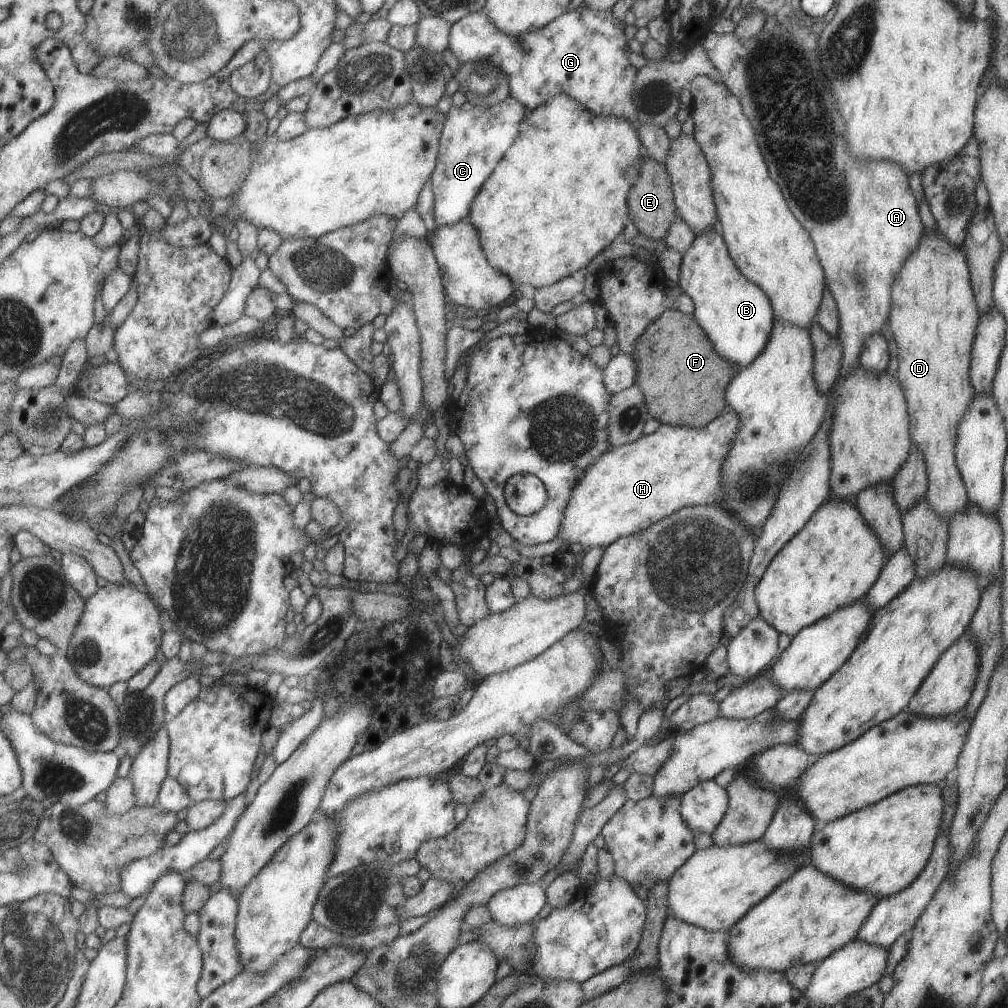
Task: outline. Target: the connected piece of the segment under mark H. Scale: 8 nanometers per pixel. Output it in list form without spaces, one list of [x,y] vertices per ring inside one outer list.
[[[724,410],[717,418],[708,422],[701,428],[680,427],[675,425],[660,425],[653,433],[641,435],[637,440],[624,444],[618,447],[611,447],[605,454],[602,454],[598,459],[583,473],[583,476],[577,481],[573,487],[572,494],[569,495],[568,506],[564,510],[564,517],[560,526],[562,536],[558,532],[558,538],[562,540],[561,549],[569,549],[570,544],[578,542],[585,549],[589,547],[601,546],[605,548],[618,538],[639,532],[641,529],[646,529],[650,524],[657,522],[659,519],[669,516],[672,512],[685,506],[692,507],[697,505],[715,505],[722,500],[723,489],[720,487],[721,469],[725,457],[728,455],[729,449],[732,447],[732,442],[736,436],[737,429],[740,427],[740,420],[734,410]]]

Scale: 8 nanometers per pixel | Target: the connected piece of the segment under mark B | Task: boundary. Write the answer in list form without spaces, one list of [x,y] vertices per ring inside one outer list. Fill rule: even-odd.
[[[709,227],[694,235],[693,242],[682,252],[680,259],[680,274],[677,284],[694,304],[692,315],[697,324],[708,336],[713,348],[724,359],[734,362],[741,367],[749,364],[750,360],[761,352],[763,345],[769,338],[774,323],[774,314],[767,295],[753,281],[747,280],[736,268],[736,264],[729,256],[727,247],[717,227]]]

